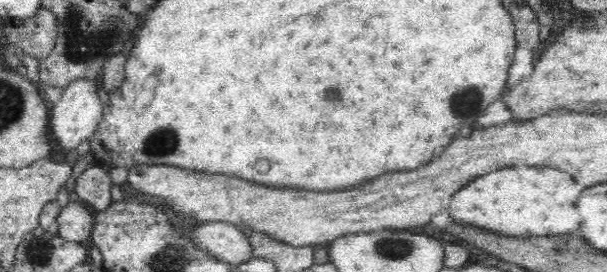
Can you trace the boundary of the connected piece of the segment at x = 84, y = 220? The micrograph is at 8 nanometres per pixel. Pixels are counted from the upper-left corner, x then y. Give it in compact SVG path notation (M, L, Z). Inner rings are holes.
M71 201L62 207L57 223L60 237L67 241L89 242L95 226L94 212Z

